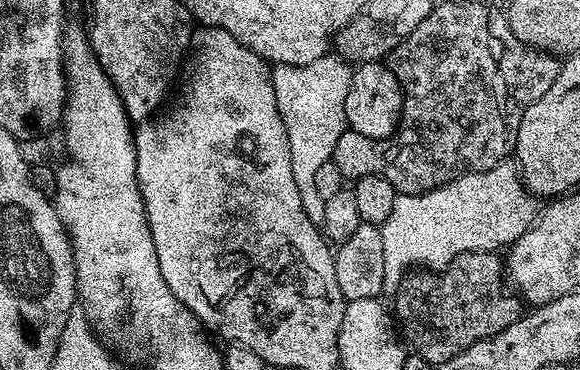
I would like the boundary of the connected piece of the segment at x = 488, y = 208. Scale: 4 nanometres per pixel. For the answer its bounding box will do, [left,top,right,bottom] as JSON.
[380,160,533,287]

